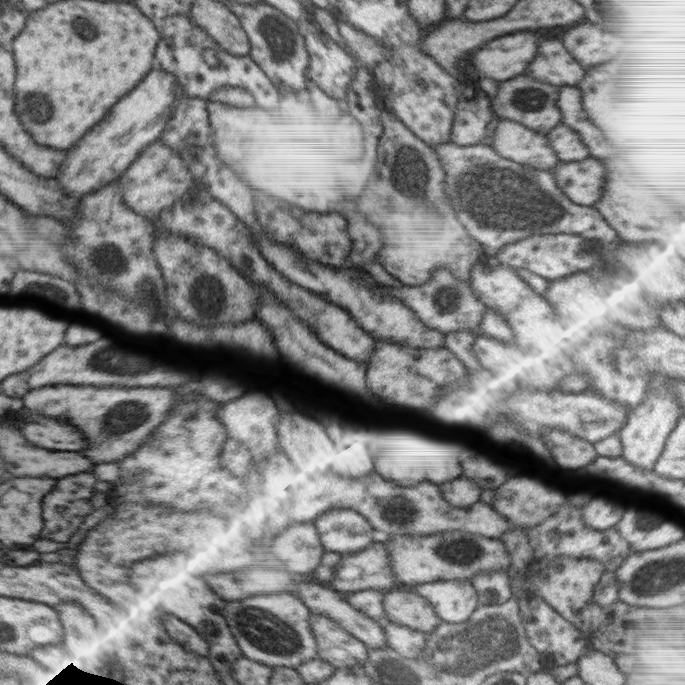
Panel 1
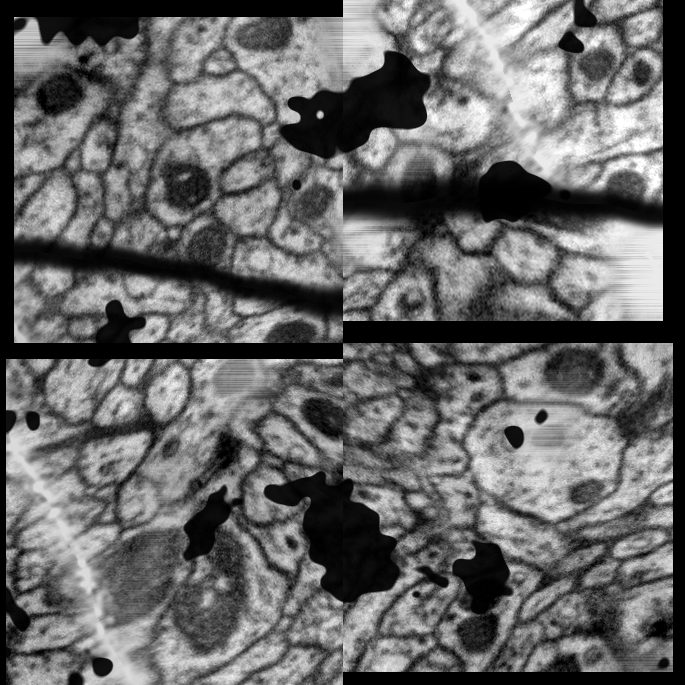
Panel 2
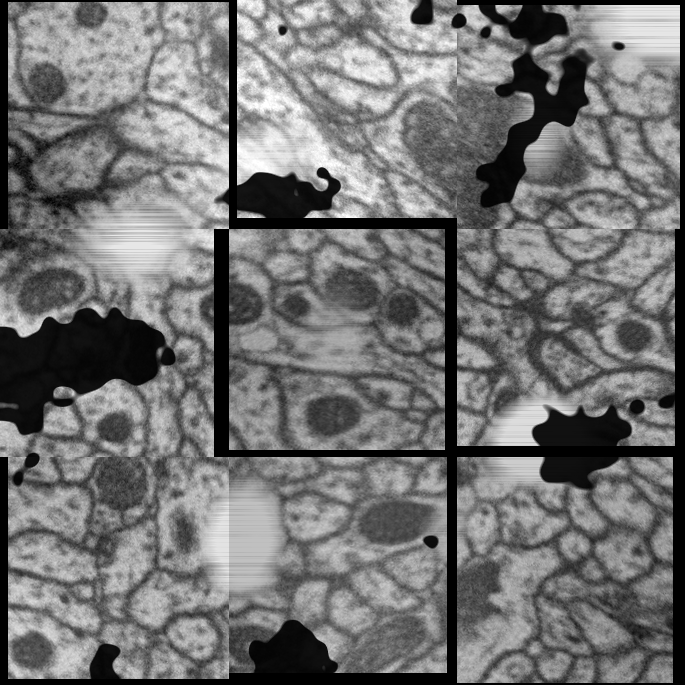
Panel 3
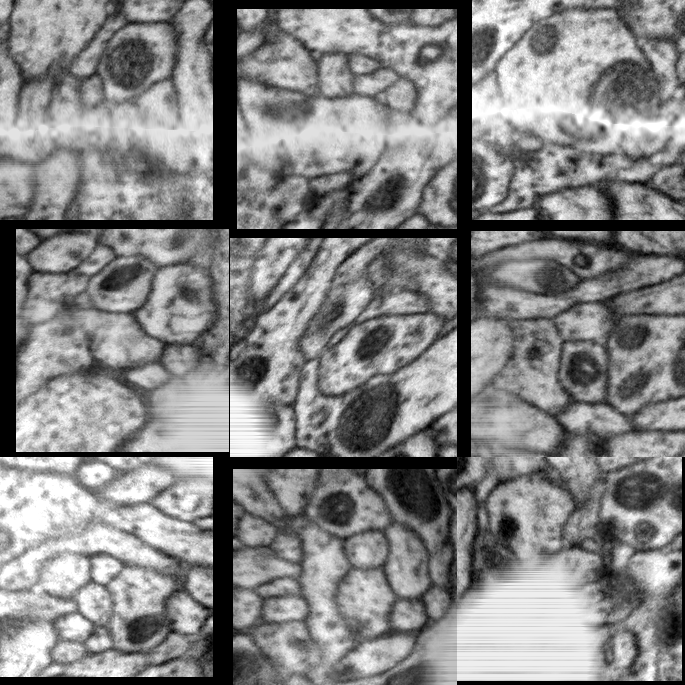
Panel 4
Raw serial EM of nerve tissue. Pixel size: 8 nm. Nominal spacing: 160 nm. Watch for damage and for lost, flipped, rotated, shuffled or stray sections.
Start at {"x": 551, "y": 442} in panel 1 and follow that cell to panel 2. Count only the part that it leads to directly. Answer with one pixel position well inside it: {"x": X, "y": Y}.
{"x": 374, "y": 147}

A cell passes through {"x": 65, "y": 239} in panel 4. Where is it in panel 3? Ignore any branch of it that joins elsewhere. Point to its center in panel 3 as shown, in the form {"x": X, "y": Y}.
{"x": 612, "y": 215}

